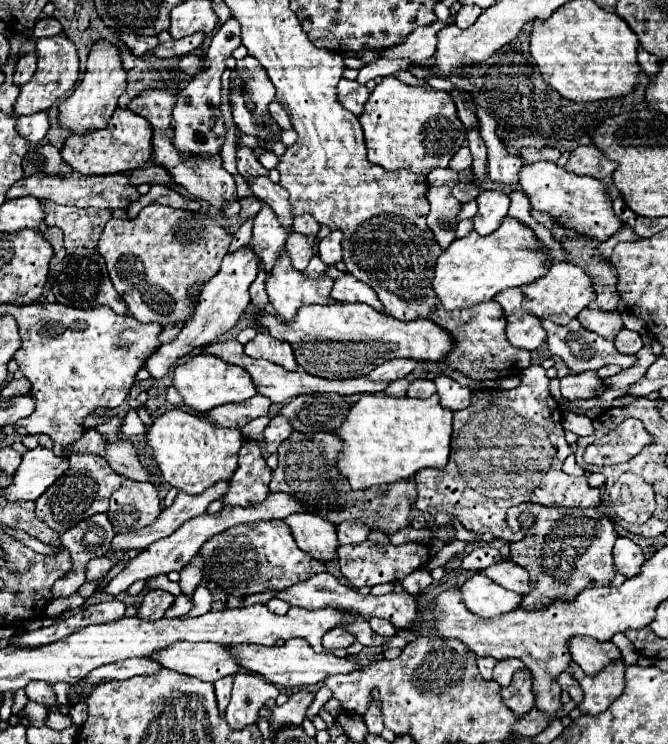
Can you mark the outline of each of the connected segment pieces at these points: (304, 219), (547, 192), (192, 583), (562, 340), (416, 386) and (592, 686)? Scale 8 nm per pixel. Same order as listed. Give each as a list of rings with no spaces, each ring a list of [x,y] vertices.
[[[303,214],[303,216],[297,216],[297,218],[295,218],[295,222],[293,222],[293,230],[299,232],[299,234],[317,236],[317,232],[319,232],[319,224],[317,224],[317,220],[315,220],[311,214]]]
[[[535,162],[521,168],[519,184],[535,210],[559,218],[565,226],[585,232],[597,242],[609,240],[615,232],[623,228],[623,222],[613,212],[613,198],[609,186],[593,176],[577,176],[573,172],[567,172],[565,168],[559,168],[555,162]]]
[[[195,556],[193,564],[189,564],[189,568],[181,570],[181,580],[179,580],[181,590],[189,600],[193,598],[193,592],[199,586],[199,582],[201,582],[201,558]]]
[[[543,320],[543,328],[547,330],[547,344],[549,344],[551,354],[559,356],[569,366],[571,374],[581,374],[581,372],[587,372],[587,370],[599,370],[599,368],[609,366],[609,364],[617,364],[617,366],[623,366],[623,368],[631,368],[637,362],[635,356],[619,354],[615,350],[613,342],[603,340],[595,332],[585,330],[579,324],[579,320],[571,320],[567,326],[557,326],[557,324],[549,322],[549,320]]]
[[[413,380],[409,384],[409,392],[407,396],[411,398],[429,398],[433,396],[437,390],[435,390],[435,384],[431,380]]]
[[[571,664],[569,672],[575,676],[575,680],[583,688],[583,704],[578,706],[583,714],[599,714],[613,704],[623,692],[623,674],[625,674],[625,664],[607,664],[601,672],[595,676],[585,676],[577,666]]]

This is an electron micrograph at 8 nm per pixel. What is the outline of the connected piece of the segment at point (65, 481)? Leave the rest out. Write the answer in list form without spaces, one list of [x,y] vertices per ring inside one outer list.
[[[77,454],[77,456],[69,456],[69,464],[71,464],[69,472],[65,472],[65,476],[57,480],[57,484],[49,486],[41,494],[41,498],[37,500],[37,508],[35,508],[37,516],[41,516],[41,520],[45,520],[45,524],[49,524],[59,534],[67,532],[69,528],[77,526],[81,520],[87,520],[93,514],[107,512],[111,494],[117,488],[121,488],[121,484],[125,482],[125,476],[117,476],[109,468],[109,464],[101,460],[101,456]]]

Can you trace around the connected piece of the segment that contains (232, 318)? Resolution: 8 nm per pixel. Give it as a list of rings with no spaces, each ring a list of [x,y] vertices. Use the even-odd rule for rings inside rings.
[[[241,248],[233,254],[227,254],[223,258],[221,264],[221,272],[217,276],[213,276],[201,290],[199,302],[195,306],[193,318],[183,326],[183,330],[179,332],[179,336],[167,344],[163,344],[147,362],[145,362],[145,370],[151,374],[151,378],[165,378],[167,372],[173,368],[173,364],[183,358],[189,356],[193,350],[197,348],[205,348],[209,344],[213,344],[213,340],[217,340],[221,334],[225,334],[227,330],[231,330],[239,316],[245,312],[245,308],[251,302],[249,296],[249,286],[251,282],[257,278],[257,264],[259,258],[257,254],[253,254],[249,248]]]

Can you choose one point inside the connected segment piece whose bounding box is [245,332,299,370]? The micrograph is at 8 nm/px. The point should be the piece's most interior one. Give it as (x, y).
(279, 352)

